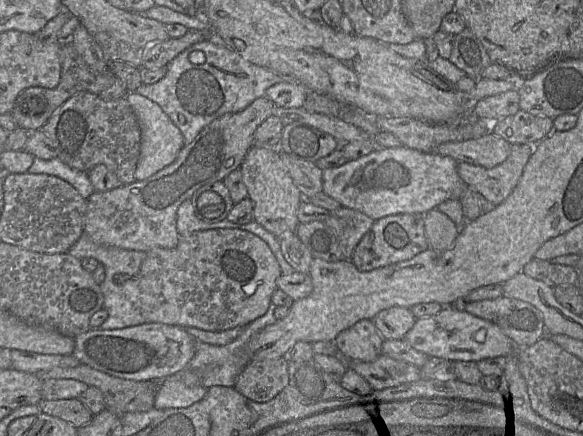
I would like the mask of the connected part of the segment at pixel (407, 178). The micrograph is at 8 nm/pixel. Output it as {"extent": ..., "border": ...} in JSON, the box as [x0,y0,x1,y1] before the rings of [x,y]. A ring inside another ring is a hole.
{"extent":[323,147,467,220],"border":[[[401,147],[376,148],[373,152],[345,164],[323,170],[323,192],[337,200],[341,206],[358,210],[372,220],[397,214],[426,213],[448,199],[458,199],[467,185],[457,173],[458,162],[437,153],[424,153]]]}

